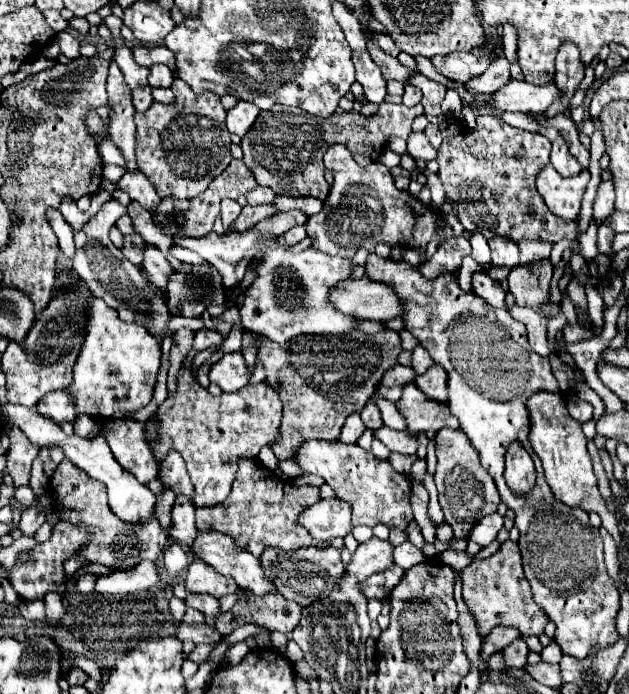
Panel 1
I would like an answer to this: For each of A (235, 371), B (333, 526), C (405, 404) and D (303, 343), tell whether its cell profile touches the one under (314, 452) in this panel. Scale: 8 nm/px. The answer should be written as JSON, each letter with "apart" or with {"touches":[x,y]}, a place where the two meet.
{"A":"apart","B":{"touches":[350,508]},"C":"apart","D":{"touches":[311,440]}}

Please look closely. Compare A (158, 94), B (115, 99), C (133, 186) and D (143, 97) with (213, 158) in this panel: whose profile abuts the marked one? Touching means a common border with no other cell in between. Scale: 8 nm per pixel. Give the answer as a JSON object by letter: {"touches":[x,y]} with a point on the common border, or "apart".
{"A":{"touches":[169,102]},"B":{"touches":[135,141]},"C":{"touches":[151,183]},"D":{"touches":[145,110]}}

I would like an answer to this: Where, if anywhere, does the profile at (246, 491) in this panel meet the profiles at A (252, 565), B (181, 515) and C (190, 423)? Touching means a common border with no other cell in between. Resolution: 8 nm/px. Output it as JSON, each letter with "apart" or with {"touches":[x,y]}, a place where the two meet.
{"A":{"touches":[232,542]},"B":{"touches":[194,520]},"C":{"touches":[231,484]}}

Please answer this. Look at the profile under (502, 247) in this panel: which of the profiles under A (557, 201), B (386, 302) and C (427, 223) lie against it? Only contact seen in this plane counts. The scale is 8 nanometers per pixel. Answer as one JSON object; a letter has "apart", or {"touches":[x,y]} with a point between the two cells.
{"A":"apart","B":"apart","C":"apart"}

